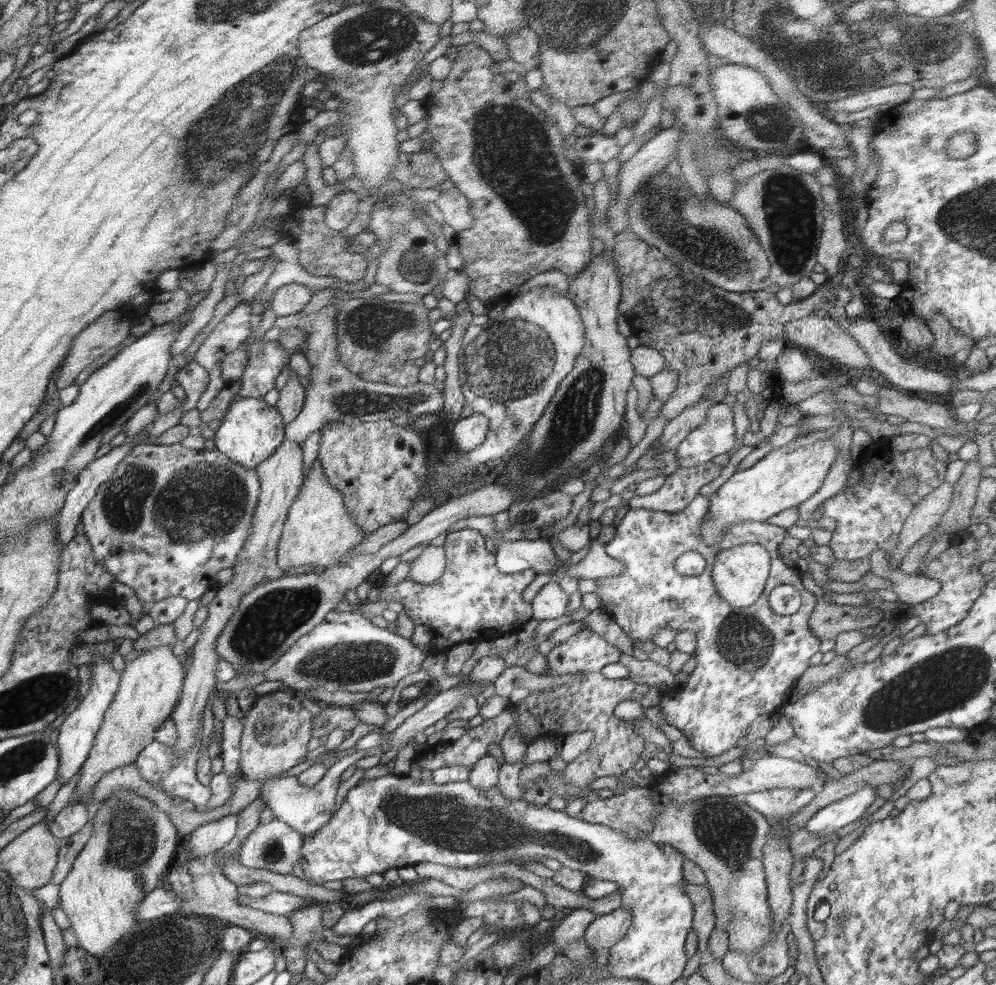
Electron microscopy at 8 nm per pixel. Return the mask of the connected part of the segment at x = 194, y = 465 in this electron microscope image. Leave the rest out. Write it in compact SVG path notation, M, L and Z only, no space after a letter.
M143 443L118 464L109 481L98 487L81 522L98 562L109 569L117 582L131 586L144 604L169 597L199 600L214 588L214 578L220 570L234 568L237 563L260 502L260 492L256 468L244 468L218 450L198 452L181 443Z

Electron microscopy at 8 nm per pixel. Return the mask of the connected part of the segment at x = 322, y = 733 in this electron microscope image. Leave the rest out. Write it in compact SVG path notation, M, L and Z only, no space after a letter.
M323 705L322 712L312 716L312 736L324 740L335 729L352 731L358 724L359 719L351 707Z

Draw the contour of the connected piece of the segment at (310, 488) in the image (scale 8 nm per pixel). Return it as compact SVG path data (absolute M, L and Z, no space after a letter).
M319 460L306 472L296 500L291 504L283 533L277 546L278 566L294 573L313 568L326 568L338 564L365 537L364 531L348 514L344 497L324 476Z

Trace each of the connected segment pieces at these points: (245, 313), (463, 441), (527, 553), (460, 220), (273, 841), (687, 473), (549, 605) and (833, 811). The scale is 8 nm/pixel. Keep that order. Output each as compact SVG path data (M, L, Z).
M239 304L208 335L195 352L195 360L209 372L210 382L199 401L196 410L204 412L218 393L228 385L220 376L221 360L230 352L242 348L250 336L252 305Z
M473 413L471 416L459 418L450 435L458 444L458 450L466 454L485 441L488 429L489 418L480 413Z
M484 515L483 517L471 516L459 520L457 523L450 526L448 532L454 532L462 529L474 529L477 530L480 534L483 534L486 538L490 538L494 542L497 551L495 553L495 562L494 566L496 570L506 573L506 574L520 574L522 572L531 571L534 574L546 573L549 570L553 571L556 576L559 576L558 569L555 570L555 564L558 562L556 555L554 555L554 548L552 547L552 541L538 539L538 540L526 540L520 539L516 541L508 540L496 530L494 525L494 515Z
M455 187L448 192L442 191L435 205L443 214L443 223L448 224L456 235L470 230L474 225L470 203L458 188Z
M276 818L268 824L259 825L246 836L236 857L251 869L264 869L276 874L291 874L291 867L300 863L302 839L304 836L292 830L288 824Z
M706 462L694 468L678 468L670 476L666 477L665 483L652 494L646 496L635 496L630 498L628 505L630 508L645 508L646 510L661 510L662 512L680 512L690 504L698 495L698 490L708 482L712 482L720 476L722 466Z
M558 580L550 581L537 592L531 603L533 618L538 621L567 618L568 594L558 585Z
M868 784L868 787L862 787L854 794L825 806L810 817L805 826L806 830L814 836L826 836L856 822L875 802L878 788Z

